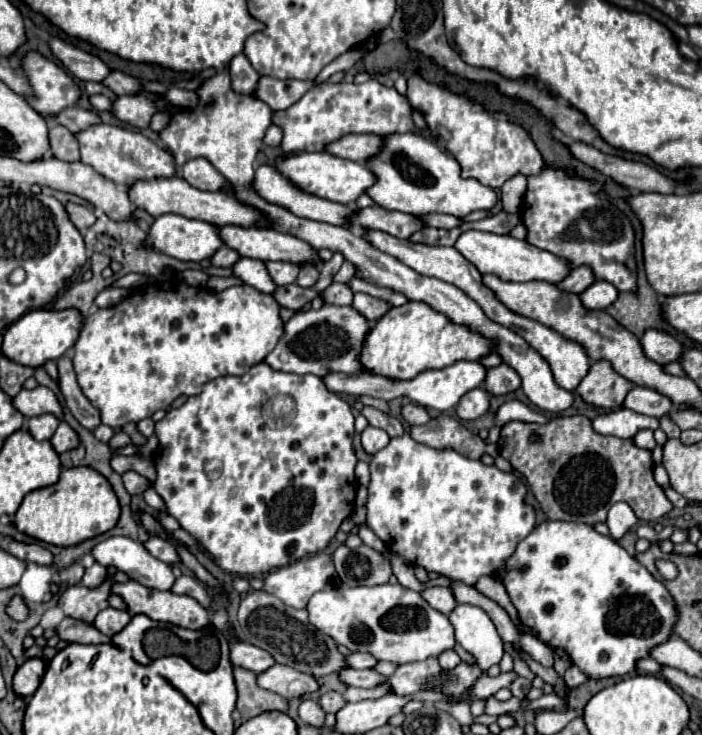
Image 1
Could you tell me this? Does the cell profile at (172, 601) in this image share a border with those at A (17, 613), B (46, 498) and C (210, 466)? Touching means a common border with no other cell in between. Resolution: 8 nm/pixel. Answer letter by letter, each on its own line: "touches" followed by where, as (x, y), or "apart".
A: apart
B: apart
C: apart

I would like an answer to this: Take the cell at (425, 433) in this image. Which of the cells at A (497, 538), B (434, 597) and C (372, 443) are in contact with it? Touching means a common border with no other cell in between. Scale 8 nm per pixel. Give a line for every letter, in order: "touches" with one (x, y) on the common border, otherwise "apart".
A: touches (443, 449)
B: apart
C: apart

